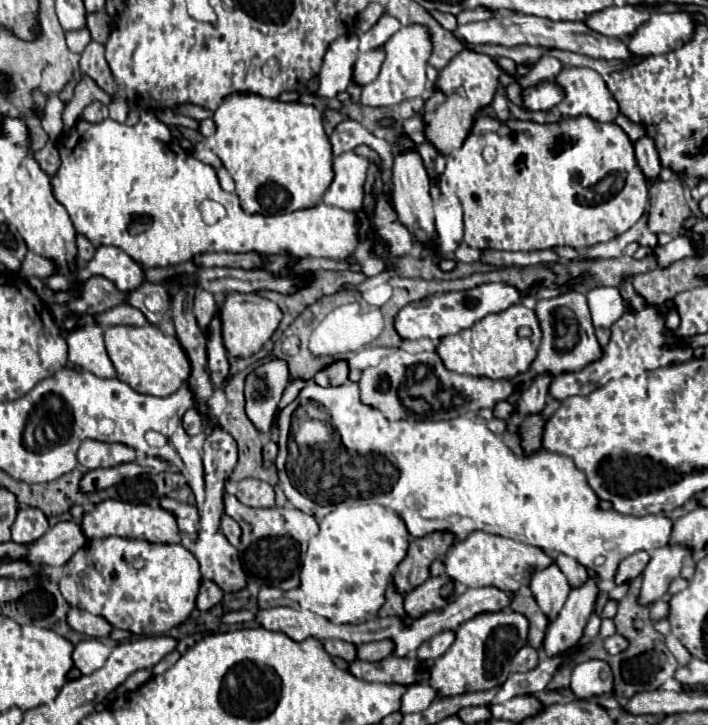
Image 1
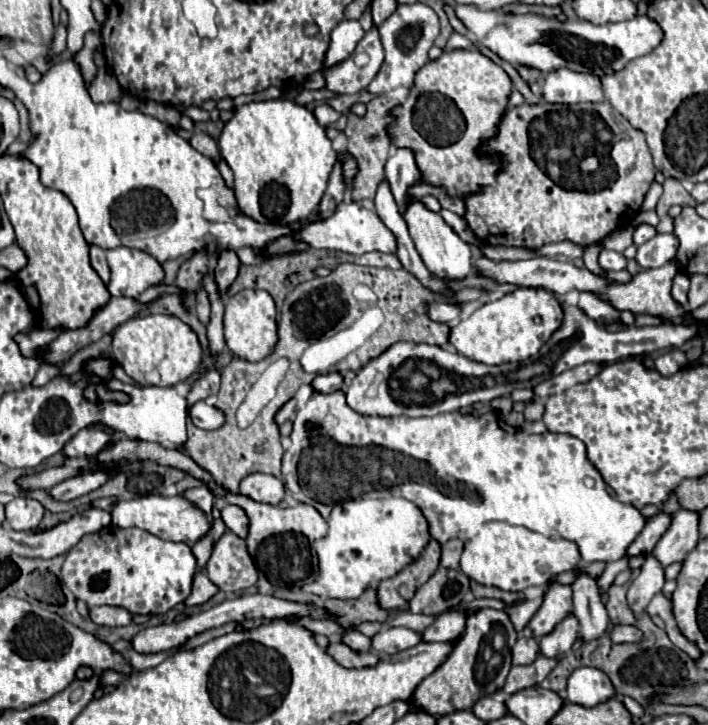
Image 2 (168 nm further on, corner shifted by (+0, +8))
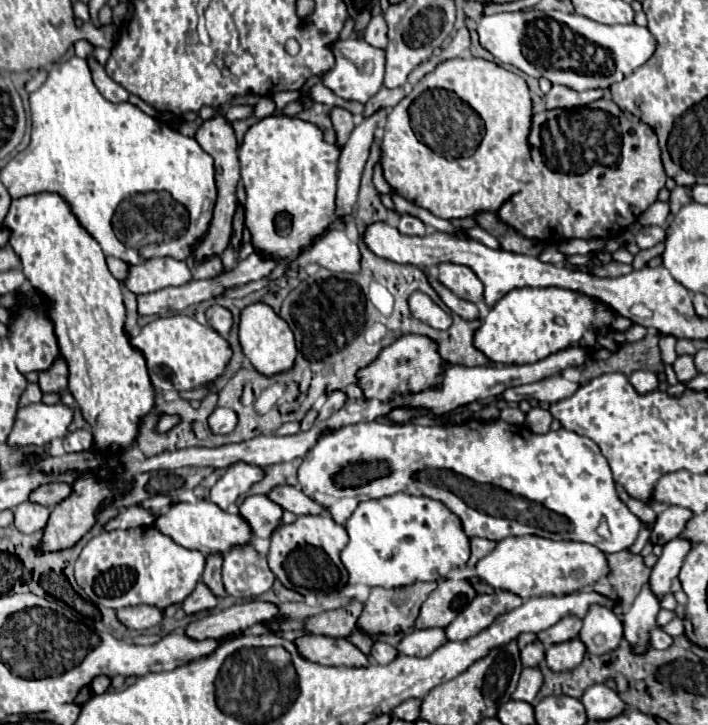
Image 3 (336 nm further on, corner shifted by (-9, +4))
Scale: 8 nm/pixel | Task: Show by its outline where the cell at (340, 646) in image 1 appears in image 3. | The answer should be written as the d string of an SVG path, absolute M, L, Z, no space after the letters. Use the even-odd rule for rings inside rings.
M377 640L375 646L373 646L373 650L371 650L371 656L379 664L389 664L389 662L393 662L399 656L399 650L395 646L391 646L391 644L385 644L385 642L379 642Z

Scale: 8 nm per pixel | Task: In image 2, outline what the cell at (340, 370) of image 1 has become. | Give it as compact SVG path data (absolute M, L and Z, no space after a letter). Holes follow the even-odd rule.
M340 372L318 374L318 376L312 380L312 386L314 386L314 390L320 390L320 392L332 392L332 390L344 388L344 380L342 380L342 374L340 374Z

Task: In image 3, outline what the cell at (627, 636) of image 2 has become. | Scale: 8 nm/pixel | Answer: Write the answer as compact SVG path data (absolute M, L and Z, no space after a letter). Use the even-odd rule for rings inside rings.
M653 628L653 630L651 630L651 646L653 646L653 648L665 650L665 648L669 648L673 642L675 642L675 640L673 640L669 634L665 634L661 628Z

